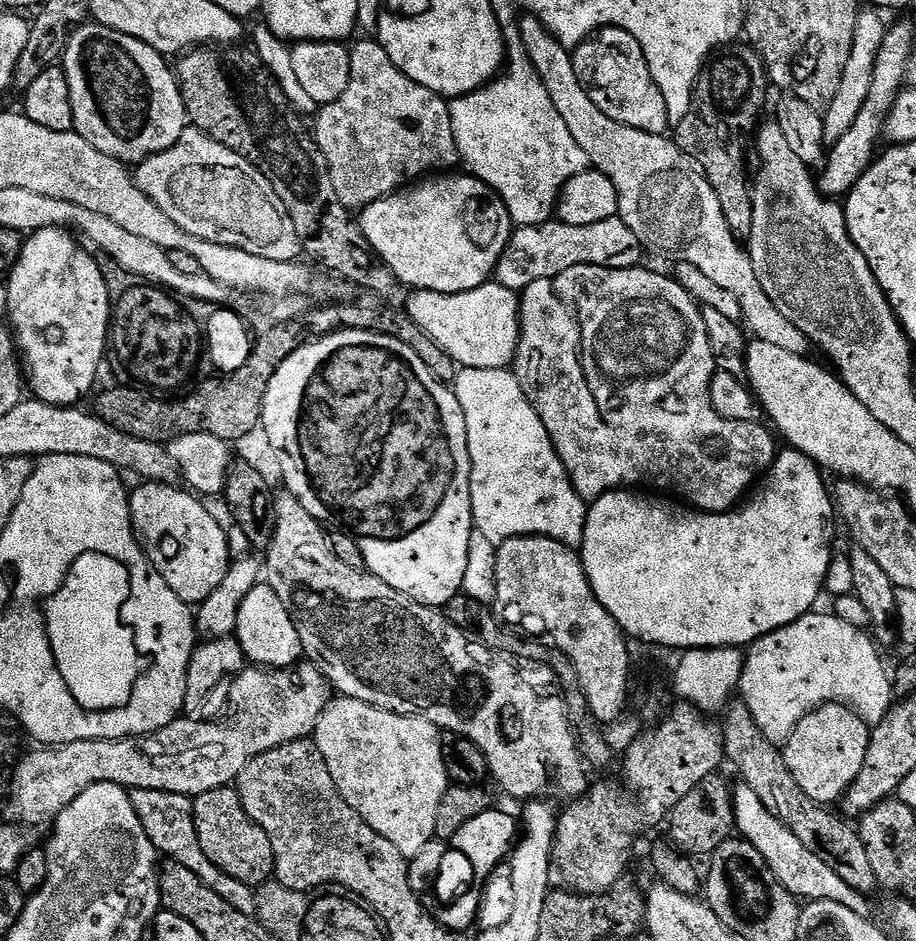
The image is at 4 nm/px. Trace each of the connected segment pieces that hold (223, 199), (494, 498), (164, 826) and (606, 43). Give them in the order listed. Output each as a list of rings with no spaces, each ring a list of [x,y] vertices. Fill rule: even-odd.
[[[185,128],[182,138],[174,146],[135,165],[134,179],[136,185],[154,202],[154,206],[158,206],[158,210],[162,210],[166,218],[170,218],[170,222],[174,222],[194,238],[246,250],[246,254],[258,254],[258,258],[274,262],[293,262],[301,255],[298,230],[294,230],[294,218],[290,218],[274,186],[270,186],[267,178],[249,160],[234,154],[234,150],[222,146],[197,128]]]
[[[460,368],[456,373],[454,391],[462,406],[462,414],[466,414],[466,434],[468,435],[470,466],[472,467],[470,470],[470,502],[472,503],[472,522],[475,531],[486,534],[486,538],[490,538],[490,542],[497,546],[510,538],[518,538],[519,536],[549,536],[554,538],[554,542],[562,542],[568,548],[579,549],[584,542],[584,527],[586,526],[589,505],[574,490],[566,466],[562,466],[562,462],[552,445],[550,434],[546,430],[546,426],[542,426],[542,418],[536,413],[536,405],[530,399],[529,393],[522,390],[515,371],[508,368]]]
[[[131,789],[130,795],[134,802],[134,810],[150,838],[150,842],[156,847],[157,853],[168,860],[177,860],[186,870],[194,870],[214,894],[218,894],[234,910],[242,910],[242,914],[250,917],[256,915],[256,889],[238,882],[238,878],[230,878],[202,854],[202,846],[198,842],[198,834],[194,830],[194,818],[192,817],[192,800],[182,794],[170,794],[162,790],[138,790]]]
[[[601,28],[576,45],[572,52],[572,65],[590,102],[594,102],[606,118],[614,118],[614,122],[634,130],[646,130],[646,134],[663,136],[669,131],[666,98],[662,98],[662,90],[658,90],[654,82],[642,46],[638,46],[634,34],[621,28]]]

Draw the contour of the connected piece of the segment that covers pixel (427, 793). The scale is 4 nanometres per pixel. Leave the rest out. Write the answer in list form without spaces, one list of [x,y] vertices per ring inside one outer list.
[[[349,696],[333,699],[318,718],[314,742],[322,758],[326,758],[326,766],[334,778],[334,786],[338,786],[338,794],[342,794],[345,802],[358,810],[362,822],[366,822],[370,830],[382,834],[382,838],[391,842],[405,858],[418,855],[422,846],[434,839],[438,806],[442,802],[442,794],[446,794],[450,786],[444,765],[446,744],[440,741],[440,736],[441,729],[426,718],[394,714]]]

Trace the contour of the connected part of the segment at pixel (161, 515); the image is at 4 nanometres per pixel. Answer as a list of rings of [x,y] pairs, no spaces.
[[[145,482],[140,489],[131,492],[128,497],[128,509],[132,515],[132,532],[136,535],[140,549],[148,555],[148,561],[156,567],[158,574],[166,578],[166,586],[170,586],[170,590],[178,594],[180,601],[189,606],[198,606],[202,601],[208,600],[210,594],[218,590],[222,578],[226,578],[230,567],[228,534],[225,525],[220,525],[208,513],[208,508],[203,503],[207,504],[183,487],[151,482]]]

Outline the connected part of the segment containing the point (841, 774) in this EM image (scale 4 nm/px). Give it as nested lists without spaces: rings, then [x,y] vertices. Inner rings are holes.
[[[823,704],[817,712],[806,714],[798,726],[794,726],[794,734],[790,734],[787,744],[783,745],[784,761],[801,790],[815,804],[832,806],[843,801],[844,793],[851,783],[858,778],[858,772],[866,761],[870,726],[858,713],[853,712],[847,704]]]

